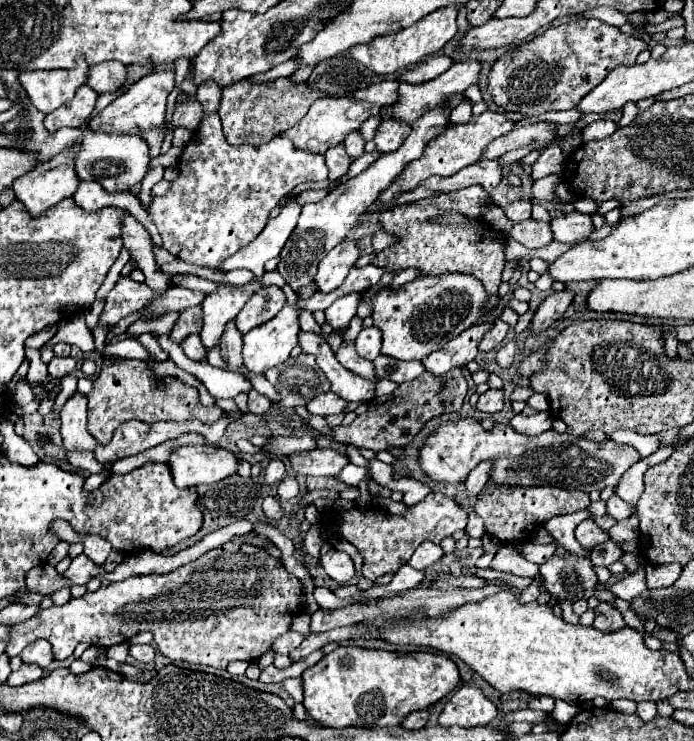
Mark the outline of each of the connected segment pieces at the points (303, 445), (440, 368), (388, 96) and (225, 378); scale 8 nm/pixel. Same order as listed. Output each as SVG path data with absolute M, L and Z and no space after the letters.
M278 437L264 447L264 453L270 453L270 455L278 455L278 457L284 457L284 455L292 455L292 453L302 453L302 451L312 451L316 449L318 443L314 437Z
M480 323L480 325L470 327L468 331L462 331L456 339L452 339L452 343L442 347L440 351L426 355L422 359L424 369L440 377L440 375L446 375L454 367L466 367L476 357L478 343L490 327L492 327L490 323Z
M382 81L382 83L368 85L364 89L358 89L348 97L356 99L356 101L370 101L380 107L390 107L392 103L396 103L396 95L398 95L396 81Z
M152 331L152 335L156 335L156 341L160 343L160 347L170 355L170 359L180 369L196 375L206 385L206 389L210 391L212 397L230 397L232 399L238 393L248 393L252 389L250 381L246 377L242 377L240 373L216 369L210 363L192 361L184 355L184 351L178 343L172 343L172 339L168 335L160 335L160 333L154 333L154 331Z

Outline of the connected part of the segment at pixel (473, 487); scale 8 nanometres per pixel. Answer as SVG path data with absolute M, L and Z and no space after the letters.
M484 461L480 463L480 467L474 467L466 479L466 493L468 497L476 497L488 483L490 479L490 473L492 473L492 467L494 463L492 461Z

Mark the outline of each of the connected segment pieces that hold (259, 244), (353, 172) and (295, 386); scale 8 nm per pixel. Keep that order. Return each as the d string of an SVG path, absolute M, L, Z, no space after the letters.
M292 199L288 205L284 205L280 215L276 219L268 221L264 231L248 247L242 247L240 251L236 251L236 255L228 257L220 265L220 271L228 273L232 269L248 269L254 275L262 275L264 263L280 255L284 243L288 241L292 229L298 223L300 209L302 209L302 205L296 203L296 199Z
M372 151L372 153L364 153L360 159L354 159L354 163L350 165L350 171L348 171L348 177L356 177L360 175L362 171L366 171L382 153L380 151Z
M300 353L298 357L290 357L284 363L270 367L264 377L282 395L282 407L306 405L316 395L330 391L324 371L320 371L316 359L308 353Z

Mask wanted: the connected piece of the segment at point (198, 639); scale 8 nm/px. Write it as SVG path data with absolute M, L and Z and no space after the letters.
M230 541L172 573L130 577L120 583L100 587L94 593L88 591L84 597L70 599L62 607L52 605L48 609L40 609L32 619L10 625L6 655L20 655L28 643L46 639L54 649L54 657L58 661L64 661L74 653L74 647L78 643L92 643L94 647L106 649L118 645L120 639L126 641L140 631L150 631L156 637L154 641L158 645L158 651L170 661L186 661L194 665L210 665L214 669L226 669L232 661L254 661L262 657L270 649L270 643L290 629L292 617L302 611L300 597L300 581L292 577L282 563L274 563L264 549Z

